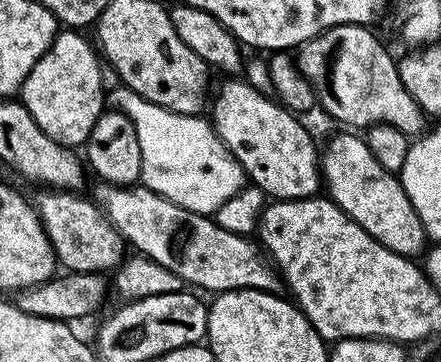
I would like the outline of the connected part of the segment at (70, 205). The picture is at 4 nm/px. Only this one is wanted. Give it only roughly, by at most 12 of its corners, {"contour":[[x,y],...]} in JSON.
{"contour":[[44,188],[36,214],[65,271],[112,272],[126,241],[91,197]]}

